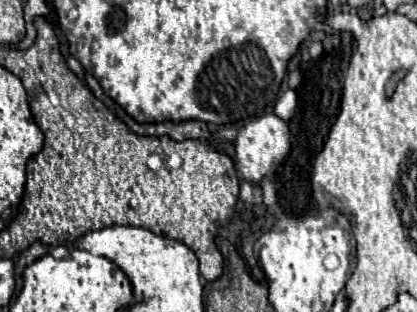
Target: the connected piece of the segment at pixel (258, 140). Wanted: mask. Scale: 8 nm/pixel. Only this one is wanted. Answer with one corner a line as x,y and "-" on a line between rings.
264,113
256,119
252,119
250,123
246,123
238,135
236,135
236,167
242,173
242,177
246,181
252,183
260,183
260,179
264,175
272,175
276,171
276,167
282,163
282,159
288,155
290,151
290,133
288,133
288,125
276,117
274,113

